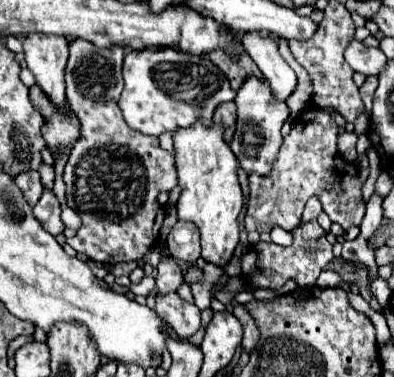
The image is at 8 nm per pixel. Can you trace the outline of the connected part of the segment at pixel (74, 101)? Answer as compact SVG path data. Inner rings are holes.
M74 40L70 44L70 58L66 66L66 100L72 114L80 120L80 138L72 146L68 164L64 168L66 184L66 204L76 210L82 218L82 228L74 238L68 238L76 252L84 252L90 260L102 264L116 264L128 260L140 260L160 238L160 228L164 220L164 208L158 202L162 190L174 188L178 184L174 156L160 148L158 138L140 134L132 130L118 108L118 96L122 92L122 58L124 48L98 48L88 40ZM100 150L132 150L132 152L100 152Z

